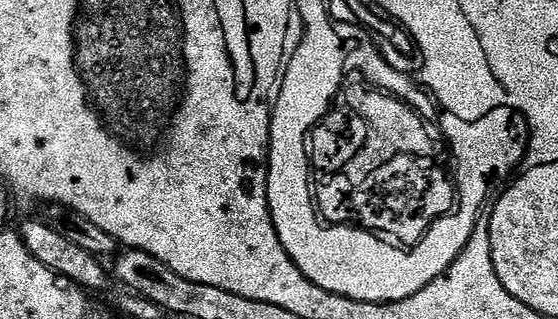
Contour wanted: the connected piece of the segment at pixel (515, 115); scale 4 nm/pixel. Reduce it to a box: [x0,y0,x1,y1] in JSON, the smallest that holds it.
[269,94,529,302]

